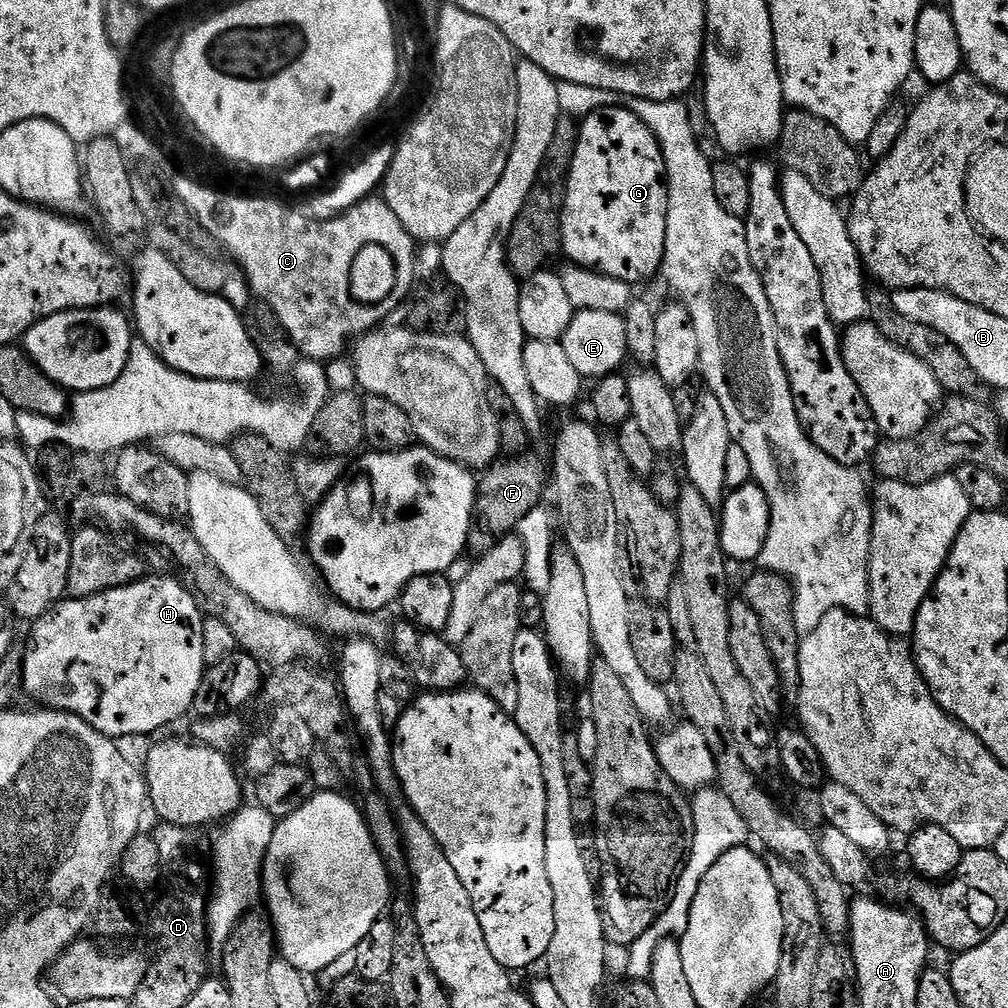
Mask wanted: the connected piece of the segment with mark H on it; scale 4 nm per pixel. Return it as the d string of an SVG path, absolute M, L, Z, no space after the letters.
M152 574L143 580L135 580L130 586L115 588L85 600L65 598L55 604L45 616L31 625L32 637L26 641L24 649L24 691L37 700L37 705L53 712L69 712L82 718L91 726L93 732L101 732L103 736L121 738L120 736L144 736L147 732L156 732L184 715L192 712L194 694L198 694L198 686L202 682L206 665L202 658L202 626L205 617L200 611L196 597L168 574Z

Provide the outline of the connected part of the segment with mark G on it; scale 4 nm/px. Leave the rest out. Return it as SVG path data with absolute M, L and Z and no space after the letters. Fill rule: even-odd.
M617 106L614 108L598 108L594 114L583 117L578 124L580 137L576 143L576 153L572 169L568 172L568 183L564 194L564 213L562 222L562 252L568 255L573 265L578 268L591 268L593 272L601 272L610 278L618 278L633 286L639 285L639 280L648 280L661 271L664 262L664 247L666 246L666 218L668 217L668 186L664 174L664 155L654 134L638 117L632 113L631 107Z

